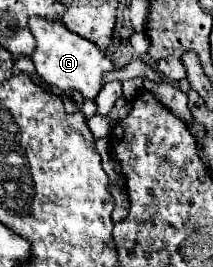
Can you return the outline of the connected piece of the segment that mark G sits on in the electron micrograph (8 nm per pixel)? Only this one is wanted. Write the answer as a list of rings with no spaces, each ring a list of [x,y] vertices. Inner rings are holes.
[[[30,18],[28,26],[30,26],[32,36],[36,38],[36,50],[32,54],[32,60],[42,80],[64,90],[64,94],[70,98],[72,98],[72,92],[78,90],[84,98],[94,100],[102,88],[104,74],[112,70],[112,62],[106,56],[106,52],[100,50],[94,42],[70,32],[62,22]]]

